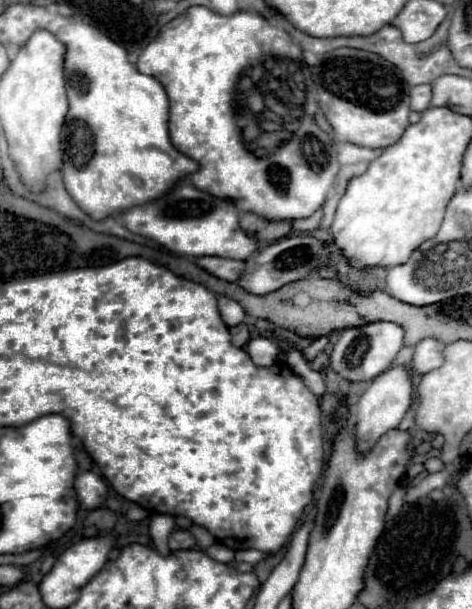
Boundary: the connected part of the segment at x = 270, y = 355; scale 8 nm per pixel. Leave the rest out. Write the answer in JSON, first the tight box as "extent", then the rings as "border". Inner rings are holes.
{"extent":[246,338,278,366],"border":[[[254,338],[246,344],[246,352],[250,354],[252,362],[256,366],[274,366],[278,362],[278,342],[272,340],[272,338]]]}

